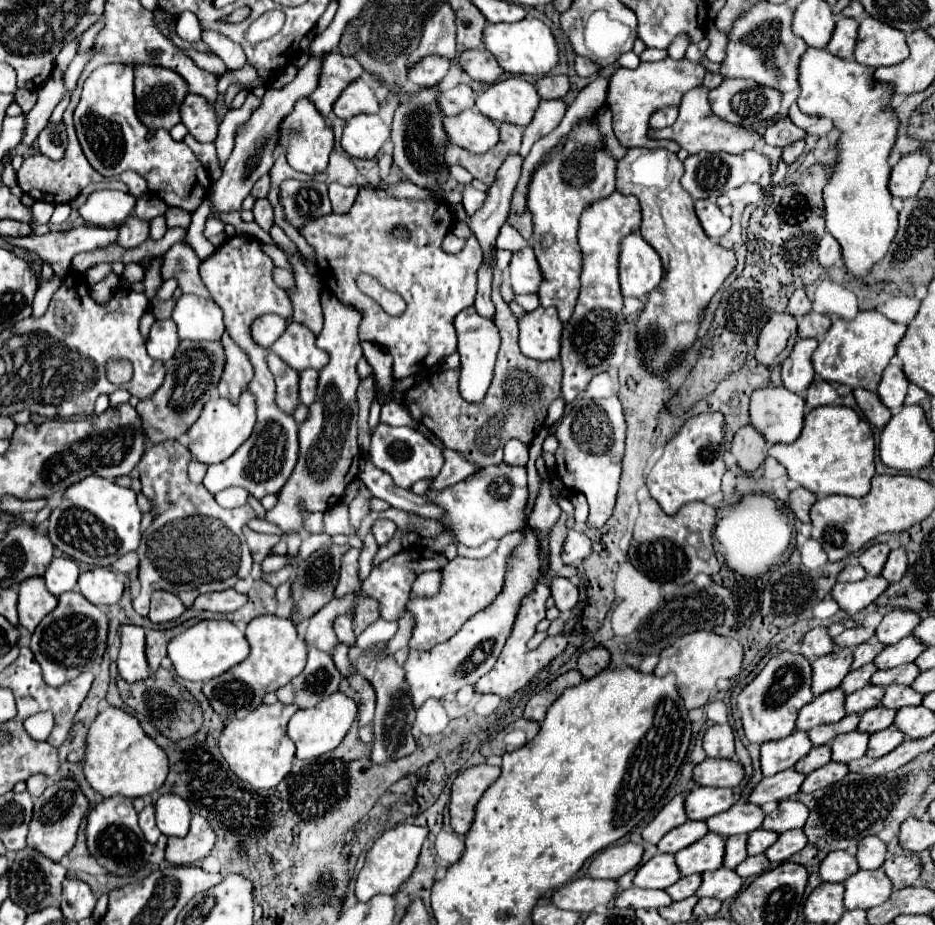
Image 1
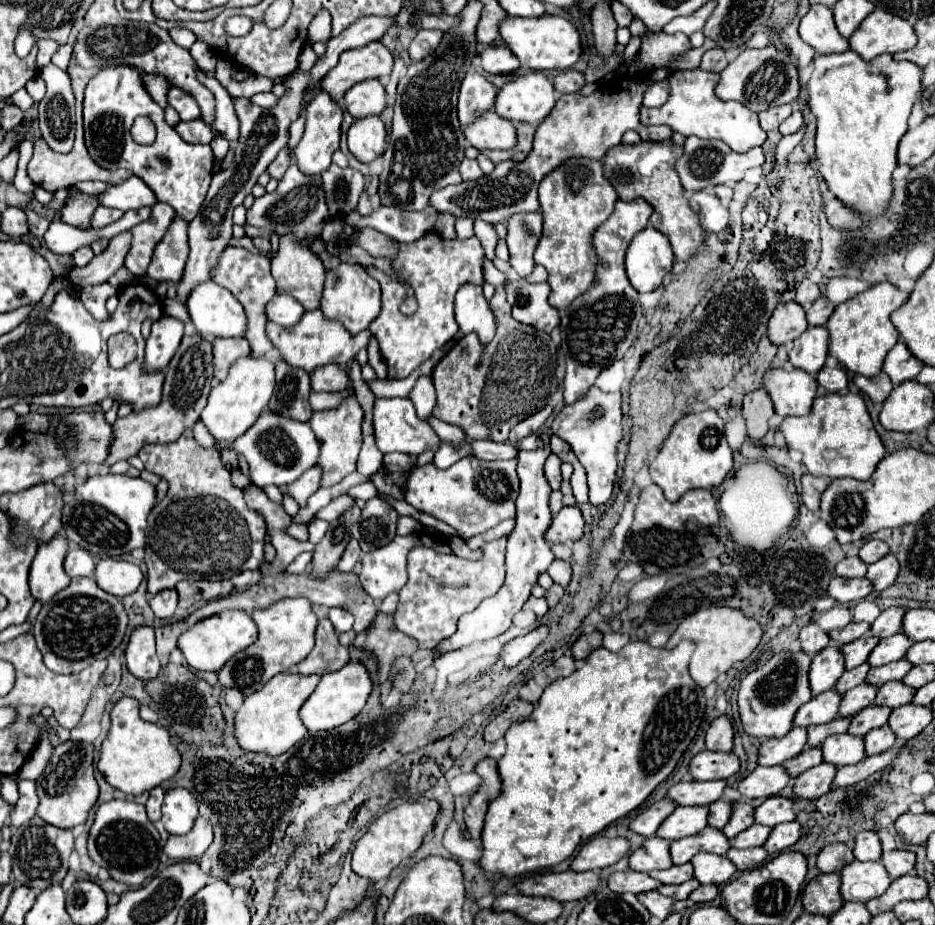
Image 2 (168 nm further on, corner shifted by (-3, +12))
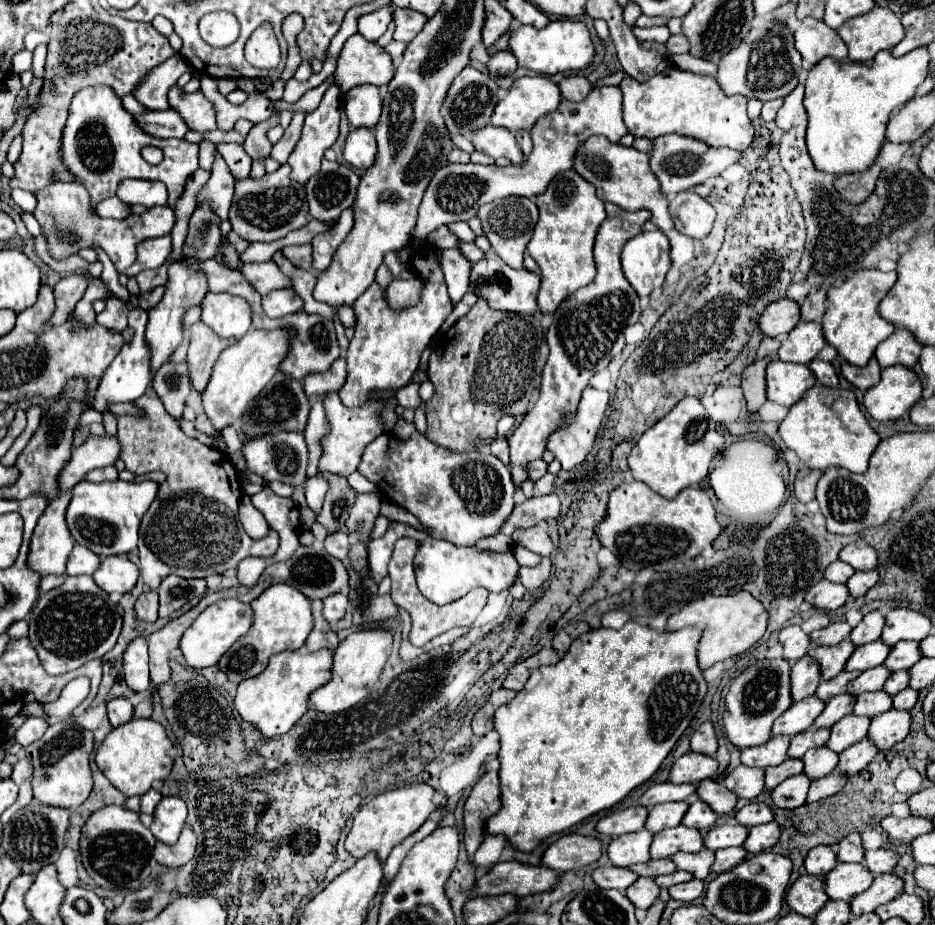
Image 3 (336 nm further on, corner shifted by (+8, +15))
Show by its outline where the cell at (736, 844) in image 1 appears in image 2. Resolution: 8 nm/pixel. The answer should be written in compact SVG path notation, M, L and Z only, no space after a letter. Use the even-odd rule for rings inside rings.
M738 801L738 803L734 803L734 815L730 817L730 823L722 831L732 841L738 833L746 831L750 825L754 825L754 807Z

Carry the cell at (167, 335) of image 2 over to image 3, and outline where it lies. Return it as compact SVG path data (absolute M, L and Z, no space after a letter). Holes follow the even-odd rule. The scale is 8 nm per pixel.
M135 308L129 312L129 326L135 330L135 336L129 344L123 344L119 354L115 356L115 360L111 362L111 366L107 368L107 372L101 378L101 384L95 392L93 404L91 408L97 412L109 412L109 406L115 402L131 402L137 396L141 396L145 392L145 388L151 382L151 372L147 372L147 348L143 348L143 332L145 332L145 324L147 324L147 312L143 308Z

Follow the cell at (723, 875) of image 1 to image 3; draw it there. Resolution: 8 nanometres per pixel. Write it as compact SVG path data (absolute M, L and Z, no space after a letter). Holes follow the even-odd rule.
M703 848L695 854L687 854L687 852L677 852L673 858L671 858L679 870L687 870L691 872L695 878L699 880L705 880L709 876L709 870L711 870L711 864L715 860L713 852Z

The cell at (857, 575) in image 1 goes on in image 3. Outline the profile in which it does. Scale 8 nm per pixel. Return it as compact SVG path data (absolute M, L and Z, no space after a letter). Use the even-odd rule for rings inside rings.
M835 560L825 570L825 578L831 582L839 582L839 584L845 584L853 574L855 574L855 570L849 564L843 564L841 560Z

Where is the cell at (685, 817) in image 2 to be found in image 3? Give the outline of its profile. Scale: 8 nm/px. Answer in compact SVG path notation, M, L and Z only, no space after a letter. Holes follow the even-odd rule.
M667 802L667 804L657 804L649 808L649 818L645 822L645 828L649 832L661 832L665 828L679 826L685 812L689 808L689 802ZM659 826L659 828L655 828Z

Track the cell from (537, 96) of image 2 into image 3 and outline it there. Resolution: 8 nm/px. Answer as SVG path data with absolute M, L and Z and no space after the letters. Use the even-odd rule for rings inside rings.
M525 76L515 80L509 94L499 100L491 124L511 132L531 130L541 116L555 112L559 104L561 92L553 80L545 76Z

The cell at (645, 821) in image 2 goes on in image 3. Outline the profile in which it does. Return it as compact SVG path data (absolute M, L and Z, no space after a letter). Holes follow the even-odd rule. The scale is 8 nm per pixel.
M631 806L627 810L603 816L597 822L595 830L599 834L607 834L611 838L621 836L621 834L629 834L629 832L637 832L637 830L641 830L645 826L647 814L649 814L647 808L643 808L643 806Z

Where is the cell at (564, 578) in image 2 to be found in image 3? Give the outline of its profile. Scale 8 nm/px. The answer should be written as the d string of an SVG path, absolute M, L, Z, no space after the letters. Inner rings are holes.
M519 544L513 548L513 556L515 556L515 560L517 560L521 566L535 566L535 564L539 564L539 560L541 560L539 554L533 554L533 552L529 552L527 548L523 548L523 546L519 546Z

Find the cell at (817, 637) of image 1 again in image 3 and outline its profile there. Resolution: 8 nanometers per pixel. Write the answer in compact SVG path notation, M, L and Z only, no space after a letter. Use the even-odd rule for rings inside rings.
M787 626L779 632L779 642L783 644L783 658L787 662L797 662L809 650L809 636L799 626Z

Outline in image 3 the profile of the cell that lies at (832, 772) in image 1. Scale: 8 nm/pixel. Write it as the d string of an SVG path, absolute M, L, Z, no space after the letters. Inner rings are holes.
M803 774L791 776L791 780L785 780L771 792L773 804L783 810L793 810L793 808L803 806L809 784L811 784L811 780L807 780L807 776L803 776Z

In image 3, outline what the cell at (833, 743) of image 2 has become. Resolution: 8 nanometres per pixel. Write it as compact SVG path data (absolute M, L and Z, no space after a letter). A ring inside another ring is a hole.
M827 746L815 748L811 752L805 752L803 756L803 764L805 764L803 774L811 780L823 778L835 770L837 762L839 762L839 754L833 754Z

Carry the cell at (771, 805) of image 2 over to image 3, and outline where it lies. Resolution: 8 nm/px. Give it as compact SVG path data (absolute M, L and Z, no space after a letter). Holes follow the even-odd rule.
M747 804L735 814L735 820L737 820L737 824L751 828L751 826L759 826L759 824L771 822L773 820L773 812L765 804Z

